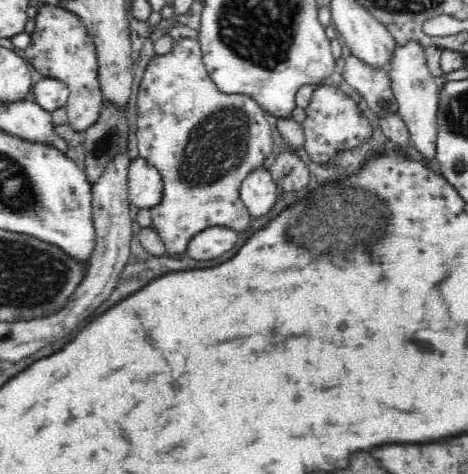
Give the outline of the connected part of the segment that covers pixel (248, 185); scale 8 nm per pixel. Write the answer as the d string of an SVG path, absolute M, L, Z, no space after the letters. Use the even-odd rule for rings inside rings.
M257 166L251 170L240 187L240 199L253 216L263 216L269 212L277 200L277 184L270 169Z

